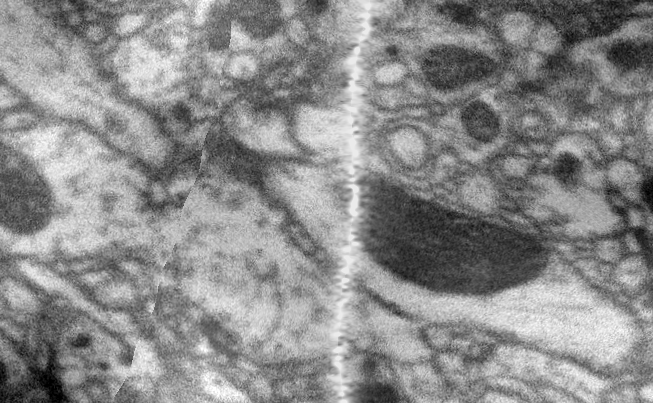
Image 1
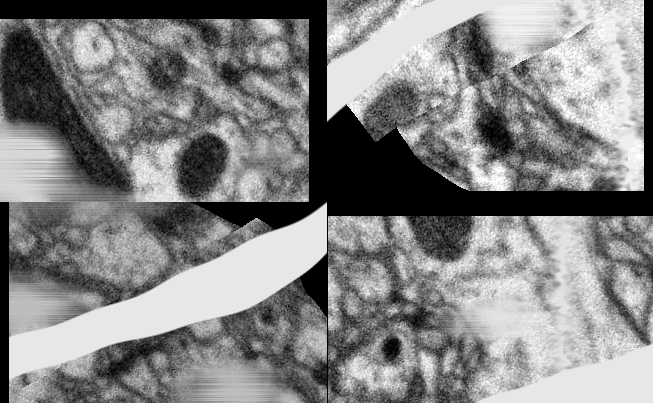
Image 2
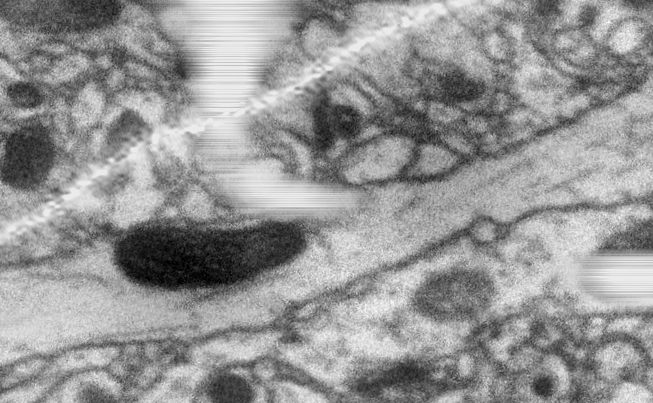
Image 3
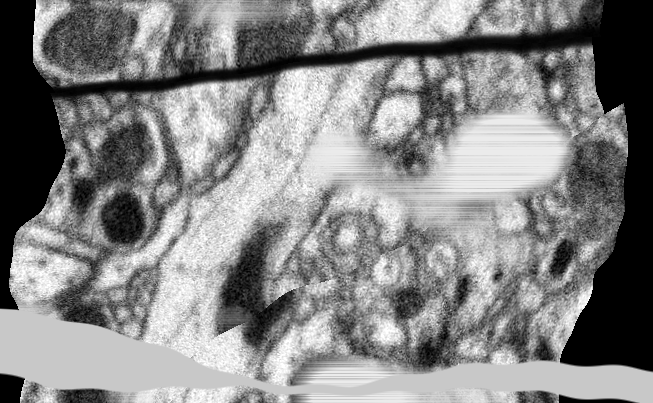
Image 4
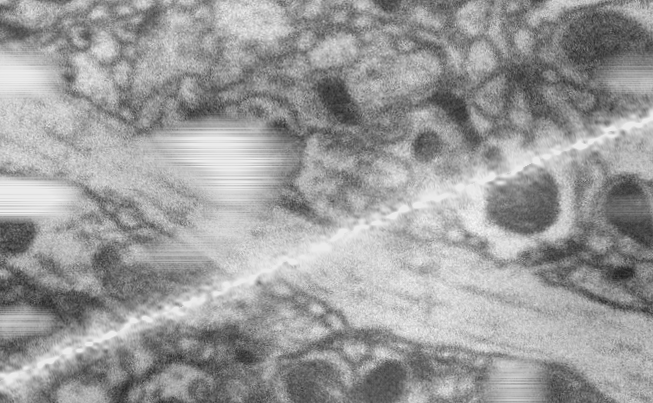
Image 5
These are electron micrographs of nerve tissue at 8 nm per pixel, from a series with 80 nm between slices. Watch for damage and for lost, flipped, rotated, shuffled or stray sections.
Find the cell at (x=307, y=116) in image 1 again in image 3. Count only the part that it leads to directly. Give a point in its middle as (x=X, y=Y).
(x=386, y=158)

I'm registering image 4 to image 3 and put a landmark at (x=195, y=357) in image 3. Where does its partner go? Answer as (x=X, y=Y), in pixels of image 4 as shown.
(x=147, y=259)

